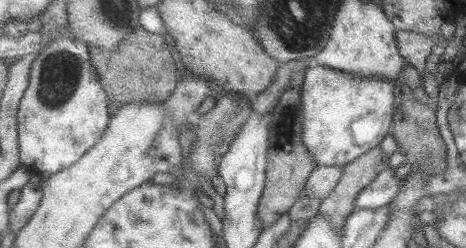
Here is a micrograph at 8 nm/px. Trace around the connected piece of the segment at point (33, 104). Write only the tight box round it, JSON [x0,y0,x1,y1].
[18,36,110,175]

